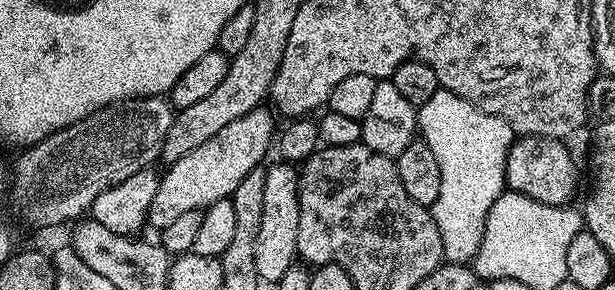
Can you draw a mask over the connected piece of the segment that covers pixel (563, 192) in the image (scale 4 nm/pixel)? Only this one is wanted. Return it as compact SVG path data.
M519 136L506 156L506 184L511 190L528 195L540 203L566 205L578 189L578 169L566 150L567 142L556 137Z

